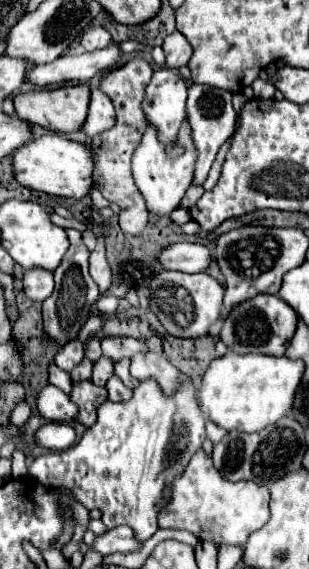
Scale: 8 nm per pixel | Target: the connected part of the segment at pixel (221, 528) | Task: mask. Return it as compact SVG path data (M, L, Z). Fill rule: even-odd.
M197 451L193 461L189 461L185 473L173 483L173 497L169 505L161 511L159 527L163 529L187 529L199 541L235 543L245 545L249 533L261 529L269 519L269 489L265 485L257 485L255 481L225 481L213 469L211 455L205 451Z

